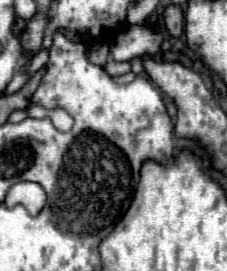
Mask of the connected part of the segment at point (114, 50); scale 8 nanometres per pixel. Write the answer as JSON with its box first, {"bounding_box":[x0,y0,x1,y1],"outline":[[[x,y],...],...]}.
{"bounding_box":[110,25,162,61],"outline":[[[132,25],[120,31],[112,45],[110,55],[114,61],[130,61],[142,53],[156,53],[160,49],[162,35],[150,31],[146,25]]]}

